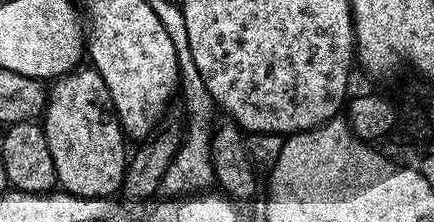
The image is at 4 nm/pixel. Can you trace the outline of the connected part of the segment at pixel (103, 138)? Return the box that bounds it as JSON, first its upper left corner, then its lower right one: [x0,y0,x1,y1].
[41,65,129,199]

